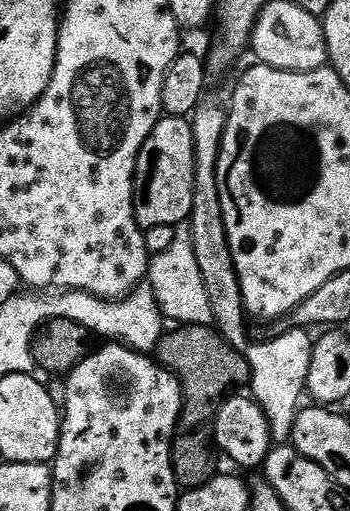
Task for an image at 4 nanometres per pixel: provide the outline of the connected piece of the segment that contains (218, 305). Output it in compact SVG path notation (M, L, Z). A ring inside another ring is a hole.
M211 98L205 99L191 117L196 163L194 206L190 217L194 258L198 258L198 270L202 270L202 282L210 298L215 327L232 347L243 351L252 371L250 395L266 414L273 441L284 446L292 439L296 413L302 407L300 399L305 399L306 396L314 336L311 331L303 328L289 327L288 332L274 337L273 340L248 344L247 326L240 320L232 320L232 296L233 300L239 298L242 286L238 282L234 254L230 254L230 242L226 238L226 218L222 218L222 198L218 190L218 158L227 121L228 108Z

